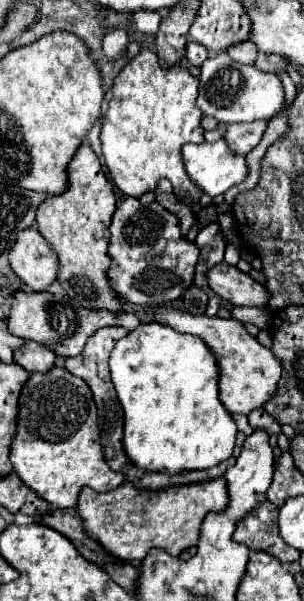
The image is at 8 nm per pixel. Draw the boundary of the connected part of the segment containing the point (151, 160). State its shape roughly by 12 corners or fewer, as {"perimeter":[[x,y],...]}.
{"perimeter":[[140,53],[114,79],[102,153],[140,197],[166,177],[202,191],[182,145],[202,143],[198,79]]}

